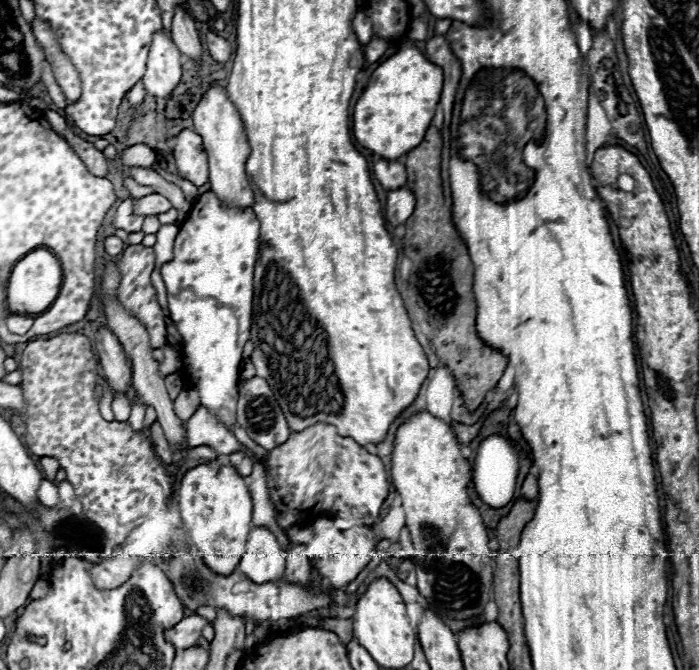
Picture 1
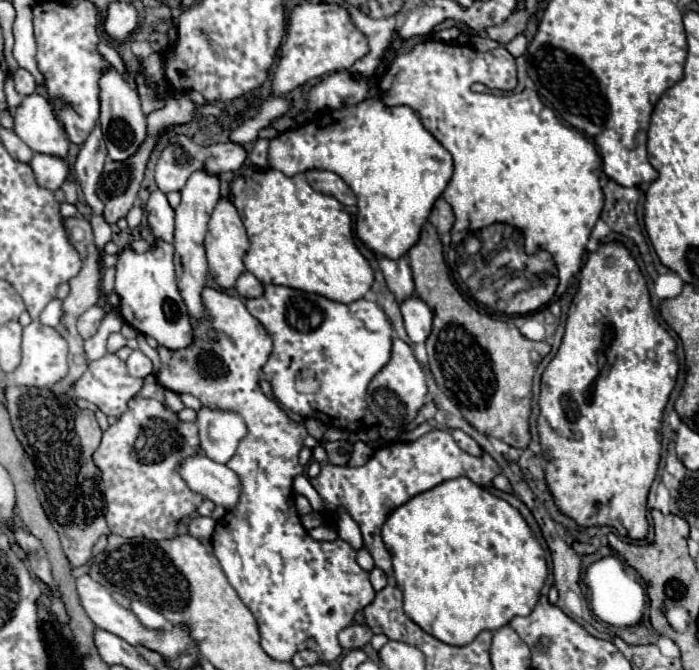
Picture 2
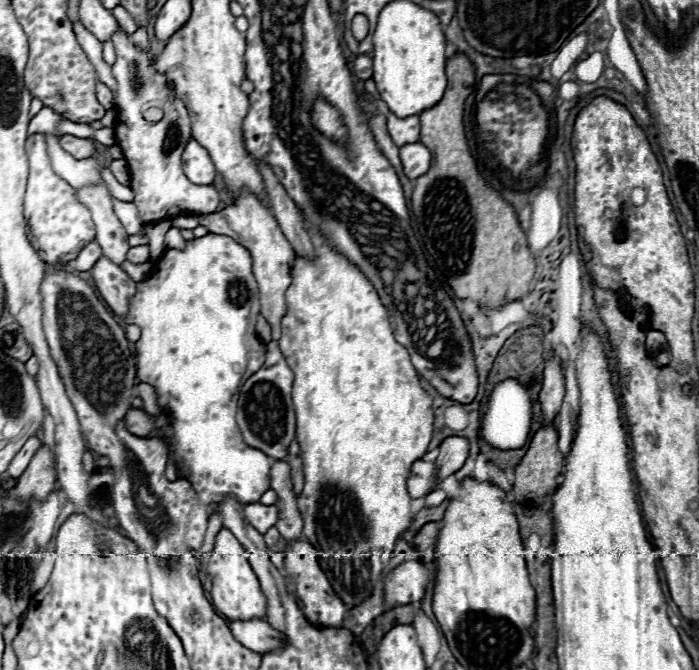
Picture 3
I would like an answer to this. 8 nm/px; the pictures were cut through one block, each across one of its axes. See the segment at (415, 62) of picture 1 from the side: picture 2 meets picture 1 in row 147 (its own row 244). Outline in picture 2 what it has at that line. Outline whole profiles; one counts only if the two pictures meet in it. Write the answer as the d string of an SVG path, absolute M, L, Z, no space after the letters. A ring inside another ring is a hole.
M368 98L350 108L318 114L304 126L282 132L270 140L268 162L272 168L284 172L286 176L296 176L312 168L336 172L356 192L358 198L358 240L376 256L388 256L390 260L398 260L400 256L408 254L408 248L416 244L422 224L428 220L434 202L440 198L452 176L450 152L422 126L416 112L408 106L388 108L380 98Z

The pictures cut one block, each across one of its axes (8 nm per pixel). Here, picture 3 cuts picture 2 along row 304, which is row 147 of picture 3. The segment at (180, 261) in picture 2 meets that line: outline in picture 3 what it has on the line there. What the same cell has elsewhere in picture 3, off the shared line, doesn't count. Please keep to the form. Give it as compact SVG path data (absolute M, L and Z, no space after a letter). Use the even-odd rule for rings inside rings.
M196 140L188 142L184 156L182 156L182 166L190 182L194 184L212 184L214 182L214 176L216 176L214 162L208 150L202 148Z

